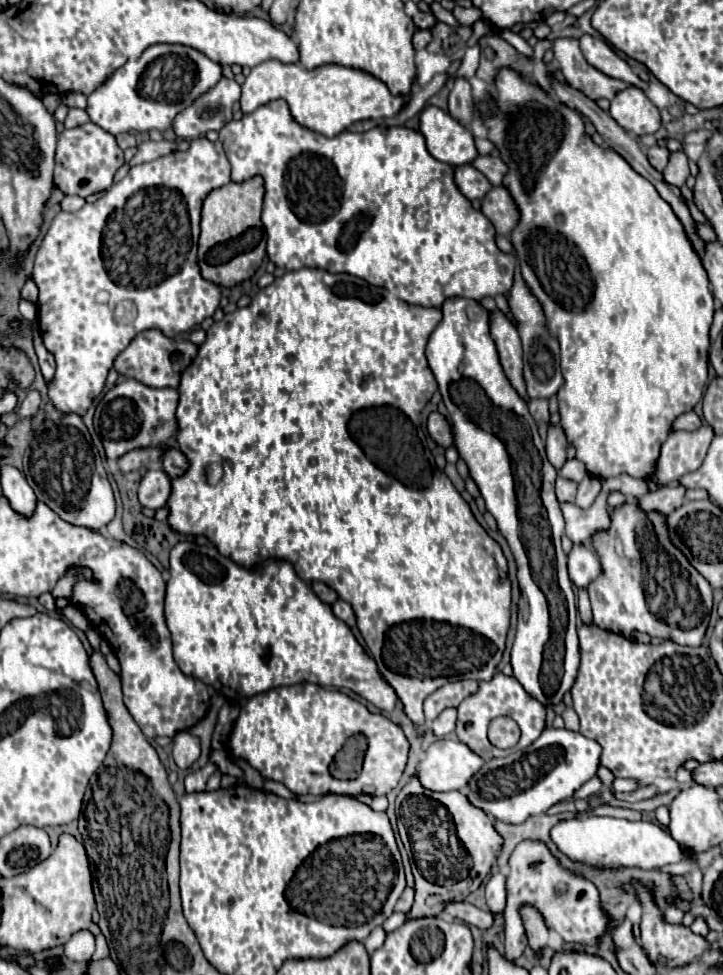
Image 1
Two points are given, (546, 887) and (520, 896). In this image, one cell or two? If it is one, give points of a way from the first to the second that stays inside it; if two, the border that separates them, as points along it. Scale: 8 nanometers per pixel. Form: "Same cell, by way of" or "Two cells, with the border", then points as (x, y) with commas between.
Same cell, by way of (528, 897)

